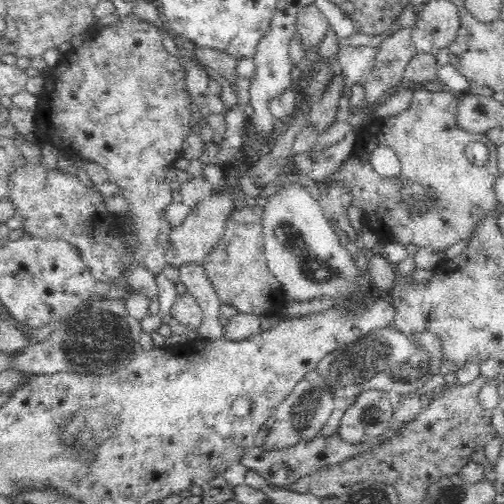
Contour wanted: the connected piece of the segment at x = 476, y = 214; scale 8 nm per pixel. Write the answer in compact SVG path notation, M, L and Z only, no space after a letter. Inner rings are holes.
M421 87L417 89L414 93L413 99L403 112L400 114L396 114L396 116L386 116L386 118L374 118L368 126L363 126L361 130L357 133L357 140L355 142L355 146L362 147L363 152L365 153L365 157L359 158L358 160L351 159L347 166L340 171L344 171L344 174L338 173L337 178L342 179L344 181L348 180L351 182L351 186L353 187L353 194L355 195L353 205L357 206L358 208L365 210L365 215L363 214L361 220L363 225L370 226L372 229L376 231L376 234L379 238L382 239L390 239L396 238L398 241L402 242L402 244L412 242L416 245L432 245L434 249L438 249L442 252L446 252L450 254L452 250L464 242L464 240L471 236L471 232L474 232L475 228L472 226L476 226L484 216L494 212L496 206L499 204L497 197L495 196L495 189L494 189L494 179L495 176L500 173L500 169L498 168L498 155L497 155L497 148L499 147L494 141L492 141L487 135L480 135L474 132L469 132L465 130L459 124L459 111L460 111L460 96L457 94L452 94L451 92L447 92L445 89L440 89L438 91L430 91L427 88ZM471 142L484 142L490 150L490 164L488 166L484 166L482 168L478 168L473 164L470 164L468 160L466 160L466 155L464 154L465 146ZM380 146L387 146L392 148L394 152L398 155L401 171L398 176L388 178L383 178L382 176L378 176L367 159L367 154L374 152L375 148L380 148Z

